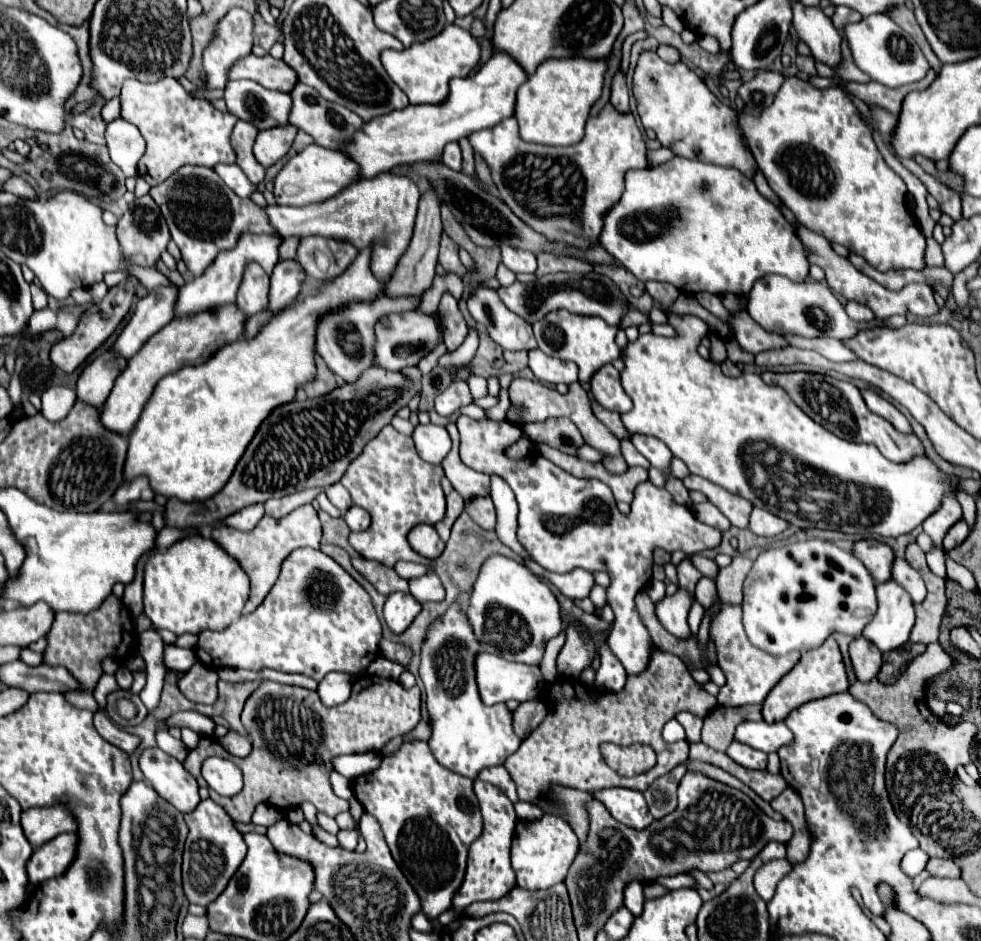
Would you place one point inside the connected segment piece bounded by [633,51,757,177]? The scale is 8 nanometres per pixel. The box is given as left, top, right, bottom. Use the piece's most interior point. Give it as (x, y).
(674, 102)

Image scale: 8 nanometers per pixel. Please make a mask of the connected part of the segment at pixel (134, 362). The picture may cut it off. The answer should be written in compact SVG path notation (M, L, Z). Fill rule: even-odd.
M227 305L227 307L219 307L215 311L205 311L201 315L189 317L189 319L173 319L171 323L167 323L137 351L135 357L131 357L127 361L127 367L121 371L121 375L117 375L113 389L111 389L105 405L99 411L99 419L101 419L103 427L107 427L109 431L115 431L119 435L129 435L129 431L135 427L135 423L143 411L143 405L147 403L157 381L187 365L205 363L221 347L241 339L243 337L243 319L245 319L245 315L235 305Z

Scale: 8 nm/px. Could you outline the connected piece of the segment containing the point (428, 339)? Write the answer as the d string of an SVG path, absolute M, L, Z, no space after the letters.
M415 311L407 313L389 313L381 317L375 325L375 363L373 367L383 367L387 371L399 371L407 365L417 365L439 341L439 329L433 317L421 315Z

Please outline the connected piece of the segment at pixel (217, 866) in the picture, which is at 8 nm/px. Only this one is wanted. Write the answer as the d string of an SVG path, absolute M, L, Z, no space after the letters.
M213 799L201 801L195 811L185 813L185 823L189 827L189 835L183 851L183 889L189 903L197 903L207 907L229 883L237 867L243 863L247 855L247 845L243 841L243 833L235 827L235 821L223 807L215 805Z

